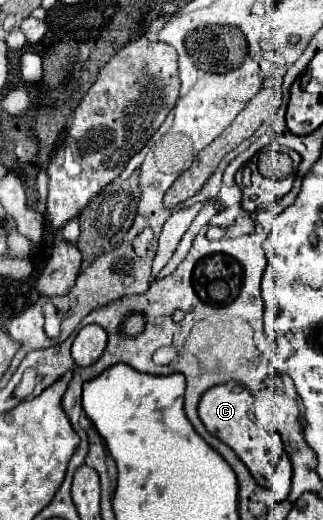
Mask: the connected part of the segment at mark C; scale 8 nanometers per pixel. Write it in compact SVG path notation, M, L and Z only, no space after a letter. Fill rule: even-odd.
M228 381L228 383L220 383L220 385L210 387L198 403L198 415L200 415L202 423L206 425L208 433L212 433L222 443L226 443L244 461L244 465L248 467L252 477L262 487L276 491L282 501L282 499L286 499L286 495L290 491L290 477L292 477L290 459L282 447L278 433L266 433L254 425L254 419L250 415L252 395L246 389L238 393L236 385L238 385L236 381Z

